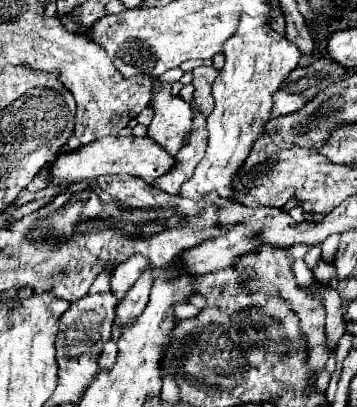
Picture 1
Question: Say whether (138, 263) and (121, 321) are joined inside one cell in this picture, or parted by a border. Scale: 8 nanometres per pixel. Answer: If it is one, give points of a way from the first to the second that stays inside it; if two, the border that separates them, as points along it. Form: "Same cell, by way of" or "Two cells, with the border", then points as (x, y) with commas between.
Two cells, with the border (118, 303), (122, 303), (125, 300), (129, 289), (133, 288), (137, 279), (145, 271), (146, 266), (150, 266)

